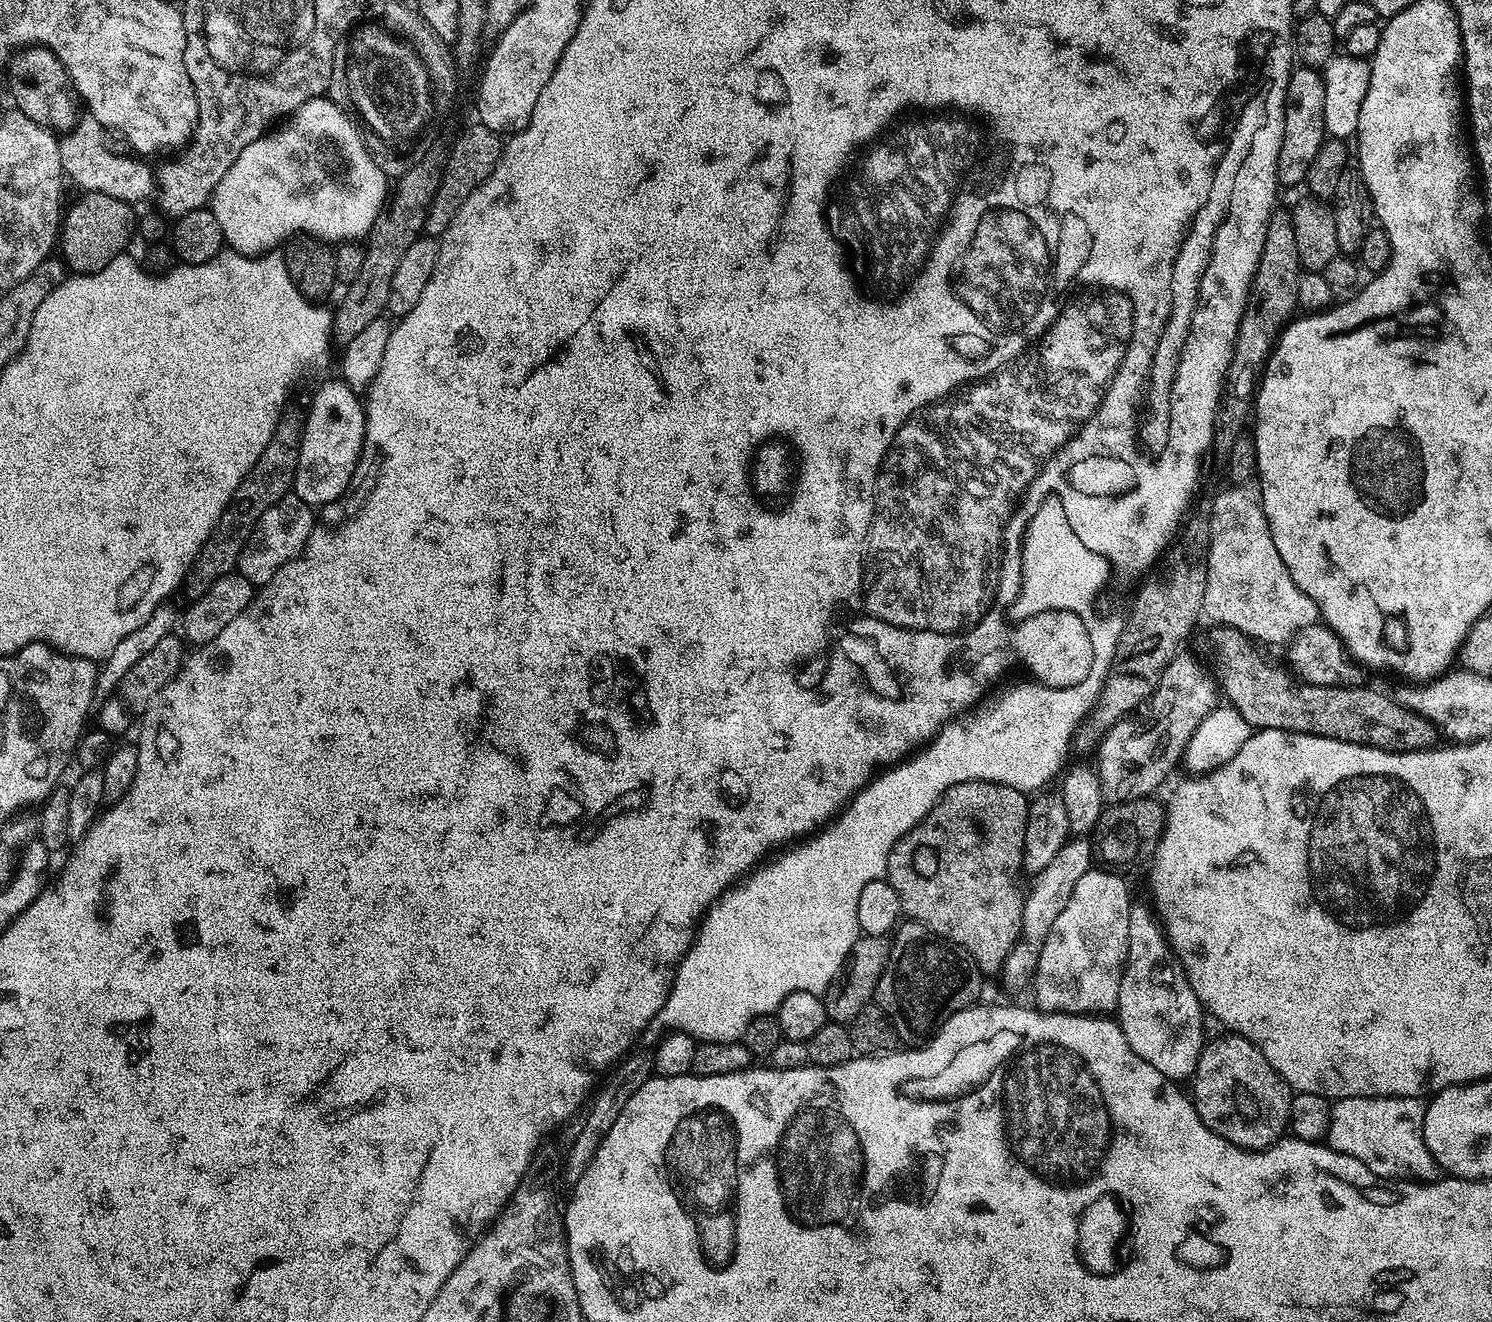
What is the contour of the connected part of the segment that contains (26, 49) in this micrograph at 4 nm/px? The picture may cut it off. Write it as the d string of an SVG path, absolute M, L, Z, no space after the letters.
M24 46L11 53L12 61L8 64L8 84L12 87L12 96L16 99L15 107L26 118L38 126L49 130L67 130L78 118L78 111L72 105L74 89L69 81L64 63L52 53L51 48L43 46Z

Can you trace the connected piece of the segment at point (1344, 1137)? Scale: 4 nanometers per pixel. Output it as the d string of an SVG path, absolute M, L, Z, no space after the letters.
M1351 1096L1332 1104L1326 1143L1335 1152L1358 1158L1389 1182L1431 1182L1437 1179L1436 1159L1424 1141L1426 1104L1418 1096Z

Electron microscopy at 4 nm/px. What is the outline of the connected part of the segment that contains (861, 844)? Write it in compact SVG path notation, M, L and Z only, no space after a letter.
M1031 686L1032 688L1016 688L1013 692L1008 692L1004 697L1001 698L997 704L992 704L989 706L985 712L977 711L975 714L977 716L969 715L967 718L957 718L947 724L944 725L943 728L940 729L939 732L936 733L935 736L932 737L931 740L928 741L927 744L924 745L923 748L919 749L915 754L907 757L903 762L889 767L887 770L881 771L879 775L875 778L868 781L867 784L864 785L863 788L860 789L859 792L856 793L855 796L852 797L851 800L848 801L846 807L825 827L823 830L817 831L815 835L811 838L805 839L802 843L799 843L796 847L793 847L791 850L793 852L785 851L783 855L784 857L781 860L776 860L773 864L765 863L763 867L759 870L753 871L751 875L747 877L739 886L733 886L728 889L727 892L724 893L723 896L720 897L719 900L716 901L715 904L712 905L711 908L708 909L706 915L699 921L698 931L695 933L694 939L688 949L687 952L684 953L682 959L676 965L676 975L672 977L670 981L670 987L668 989L668 997L666 998L666 1002L662 1006L662 1010L658 1015L656 1015L655 1023L657 1025L661 1024L662 1027L668 1028L664 1030L675 1030L677 1032L685 1032L687 1036L695 1038L697 1041L703 1042L709 1040L710 1042L730 1042L731 1040L740 1040L744 1035L744 1031L746 1030L746 1026L750 1026L750 1022L754 1018L758 1018L759 1016L767 1016L769 1014L775 1013L776 1009L779 1008L780 1003L786 999L792 992L814 992L817 994L823 994L825 990L832 985L832 981L836 979L837 976L840 975L843 967L848 962L848 955L850 954L850 950L854 946L854 942L860 939L862 933L860 927L858 926L858 898L862 895L862 890L866 886L866 882L874 882L875 880L885 879L887 870L888 870L888 859L890 858L890 850L892 849L901 838L904 837L905 833L909 831L909 829L913 828L923 816L926 815L927 812L930 811L934 805L940 800L940 795L944 791L946 791L950 786L954 786L955 784L961 784L962 782L966 782L967 780L993 780L996 784L1005 784L1006 786L1010 786L1014 790L1018 790L1019 792L1025 794L1035 793L1037 790L1035 788L1040 788L1044 783L1047 782L1048 779L1051 778L1052 775L1056 772L1056 767L1060 764L1060 759L1064 756L1064 750L1068 750L1070 746L1070 741L1072 739L1072 734L1074 731L1074 719L1072 720L1072 699L1075 698L1076 694L1078 694L1076 688L1062 688L1059 689L1058 696L1060 696L1060 713L1055 716L1052 713L1052 696L1054 696L1053 689L1045 688L1043 686Z

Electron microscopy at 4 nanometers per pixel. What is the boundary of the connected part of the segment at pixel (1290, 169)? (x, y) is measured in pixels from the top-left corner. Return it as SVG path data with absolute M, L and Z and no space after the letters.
M1293 67L1284 95L1284 133L1276 167L1277 181L1283 187L1285 184L1286 187L1292 188L1295 184L1303 185L1307 181L1310 162L1314 162L1314 154L1318 154L1326 139L1325 114L1326 90L1323 75L1315 68Z

